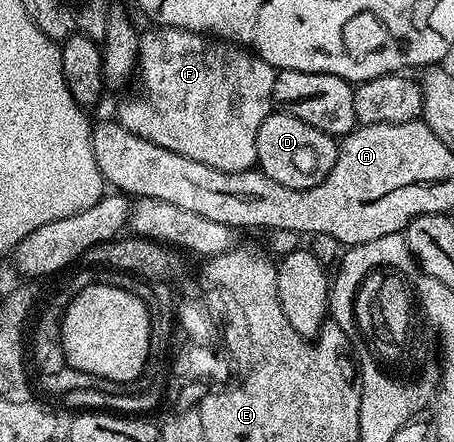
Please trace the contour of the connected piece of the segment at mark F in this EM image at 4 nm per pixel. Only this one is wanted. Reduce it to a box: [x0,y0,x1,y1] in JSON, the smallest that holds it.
[117,26,277,174]

